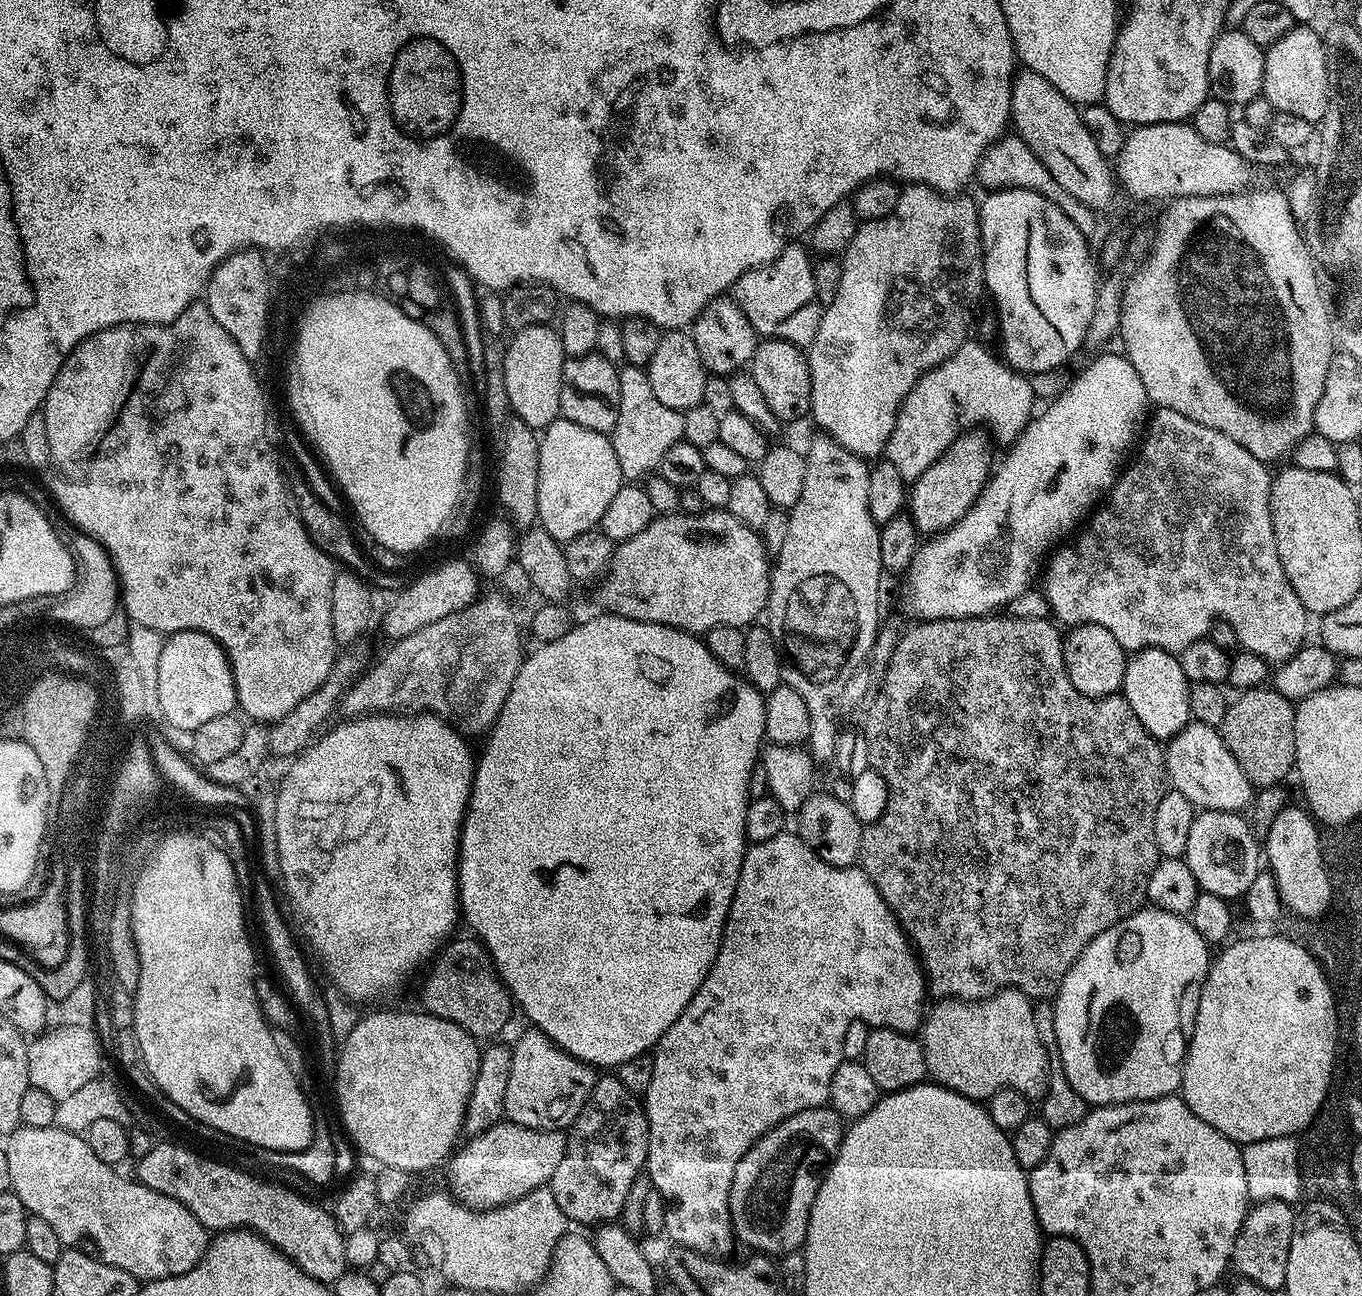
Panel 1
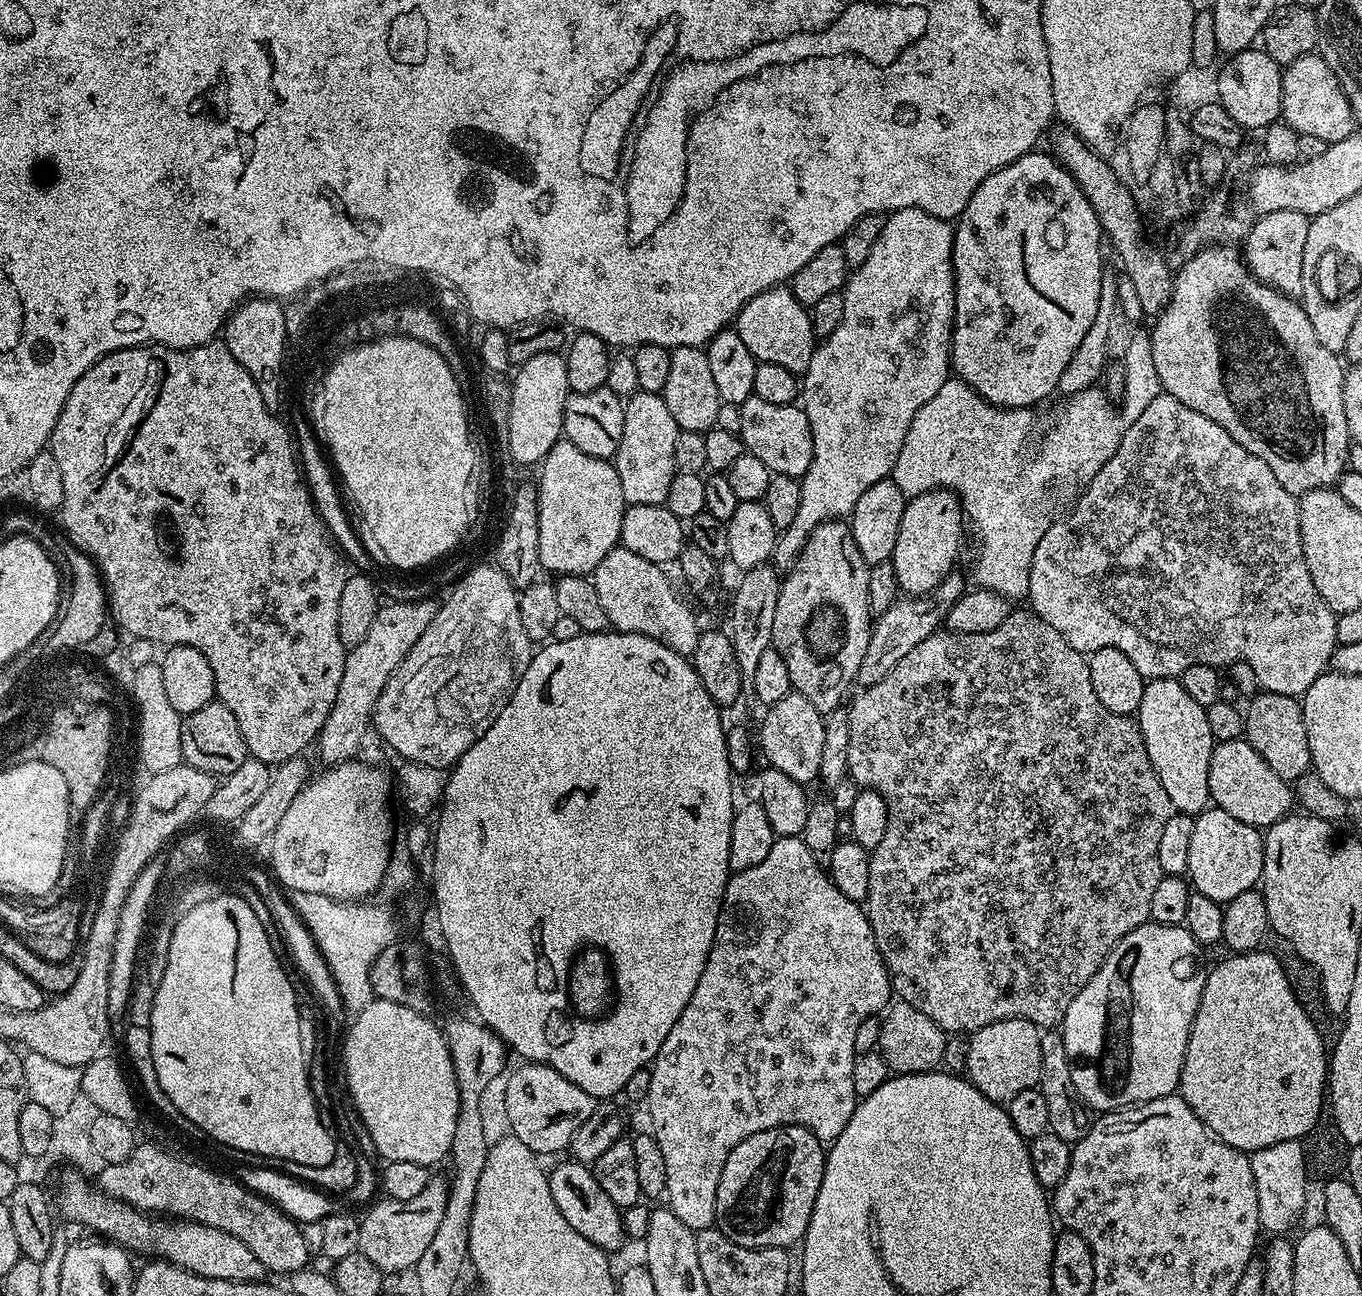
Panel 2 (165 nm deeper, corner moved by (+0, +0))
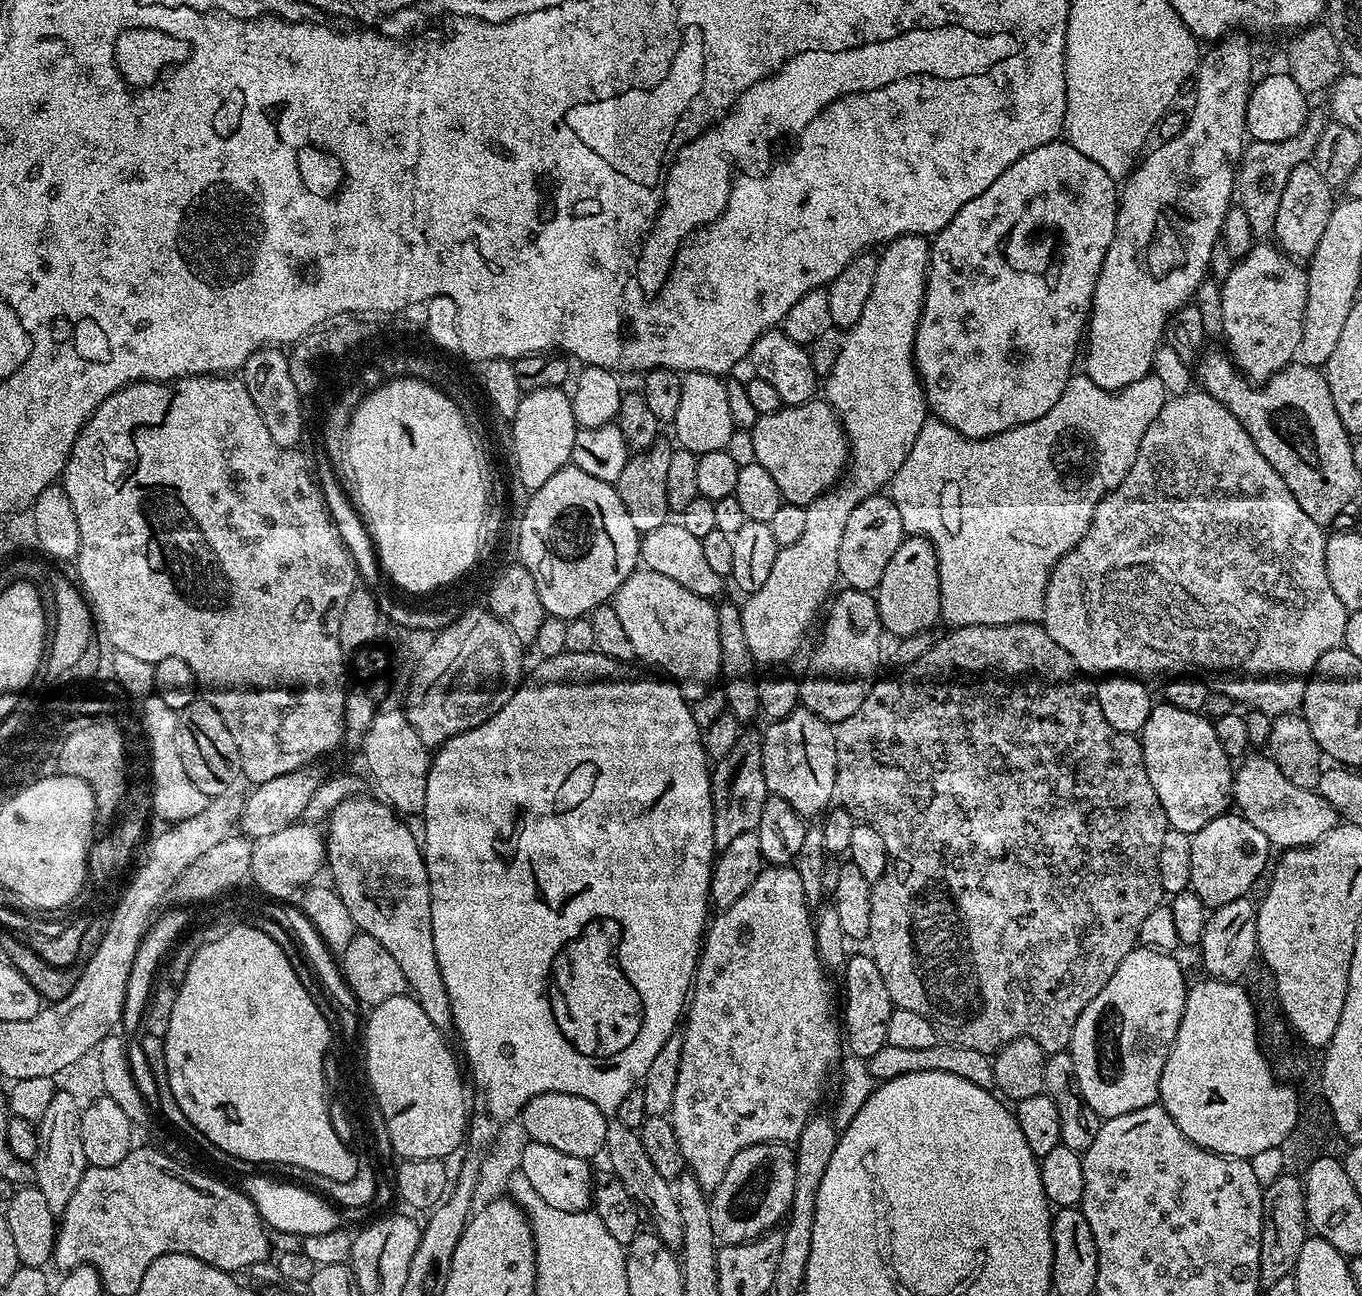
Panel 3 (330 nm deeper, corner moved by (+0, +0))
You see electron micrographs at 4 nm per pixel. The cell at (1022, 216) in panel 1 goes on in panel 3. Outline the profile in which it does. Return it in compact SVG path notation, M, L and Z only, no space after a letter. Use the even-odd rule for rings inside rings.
M1067 142L1043 144L1018 158L978 198L970 198L958 214L937 232L930 244L928 253L928 277L924 287L924 305L920 311L920 321L916 326L913 360L916 361L916 372L920 376L920 387L924 389L924 398L928 401L931 415L935 419L946 422L962 435L972 440L981 440L987 436L996 436L1000 432L1010 430L1014 426L1022 426L1026 422L1034 422L1062 398L1068 380L1074 374L1072 363L1077 363L1078 353L1082 348L1082 337L1092 310L1092 295L1098 282L1098 274L1102 270L1102 262L1106 258L1106 250L1110 250L1110 242L1116 229L1116 205L1118 203L1117 181L1102 170L1102 166L1090 162L1086 154L1078 154L1074 146Z

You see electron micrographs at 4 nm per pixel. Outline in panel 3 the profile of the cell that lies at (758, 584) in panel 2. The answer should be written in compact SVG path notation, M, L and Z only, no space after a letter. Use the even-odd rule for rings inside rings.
M745 729L741 731L735 742L734 749L726 754L726 758L717 761L711 771L711 798L714 810L714 840L717 849L730 846L732 839L739 835L755 831L758 822L761 821L762 806L769 798L769 790L766 786L765 770L762 769L762 750L763 737L759 731Z

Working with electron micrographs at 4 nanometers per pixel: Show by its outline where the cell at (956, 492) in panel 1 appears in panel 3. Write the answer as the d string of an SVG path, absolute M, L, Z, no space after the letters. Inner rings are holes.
M908 536L894 550L894 558L882 573L882 582L875 590L880 627L892 638L935 629L940 614L940 579L936 551L925 536Z

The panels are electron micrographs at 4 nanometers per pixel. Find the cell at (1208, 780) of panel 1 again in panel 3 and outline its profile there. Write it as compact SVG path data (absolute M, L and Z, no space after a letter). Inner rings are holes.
M1248 754L1239 761L1232 778L1232 795L1239 815L1245 816L1250 826L1258 826L1266 834L1269 845L1277 849L1305 848L1318 842L1329 830L1336 827L1338 817L1334 806L1326 802L1319 792L1294 786L1267 754Z

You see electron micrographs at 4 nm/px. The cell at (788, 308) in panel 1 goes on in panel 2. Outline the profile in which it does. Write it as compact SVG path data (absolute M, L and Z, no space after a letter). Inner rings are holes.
M788 286L768 288L747 300L736 314L734 330L738 338L742 338L746 350L750 350L759 363L782 366L797 374L804 373L810 366L810 358L818 343L818 338L812 332L809 309L794 298Z

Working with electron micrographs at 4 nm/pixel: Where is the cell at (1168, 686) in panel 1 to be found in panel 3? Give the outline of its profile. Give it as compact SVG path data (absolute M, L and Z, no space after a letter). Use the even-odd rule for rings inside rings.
M1160 702L1153 707L1150 718L1146 718L1146 726L1138 734L1138 739L1144 751L1146 774L1150 774L1150 782L1154 785L1154 794L1158 794L1158 802L1162 802L1162 810L1166 810L1169 828L1191 834L1202 830L1206 822L1229 811L1234 800L1234 764L1218 743L1216 725L1207 716L1190 710L1178 710L1178 706Z

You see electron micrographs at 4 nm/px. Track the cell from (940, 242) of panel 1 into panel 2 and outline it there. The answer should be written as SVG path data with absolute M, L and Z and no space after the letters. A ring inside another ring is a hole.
M903 208L891 213L885 219L882 226L882 234L878 234L878 242L870 249L870 254L866 257L866 262L858 266L849 275L848 283L842 289L844 297L844 309L842 310L842 322L834 334L823 337L817 343L815 352L810 358L810 366L802 373L802 387L798 397L799 403L804 409L806 418L810 422L810 434L814 442L812 451L812 461L806 470L806 474L800 480L802 499L798 506L798 515L794 517L794 522L783 529L777 535L776 548L772 551L772 560L775 567L780 570L791 568L796 555L802 550L802 546L808 541L808 536L815 528L823 524L826 520L839 520L851 517L854 506L874 482L882 482L891 477L894 470L894 462L898 462L898 450L902 450L902 442L910 430L910 422L914 422L914 414L942 390L942 386L950 379L950 369L952 367L952 319L954 318L954 302L956 301L956 276L952 273L952 233L953 225L947 220L938 218L934 214L926 214L926 210L917 208Z

